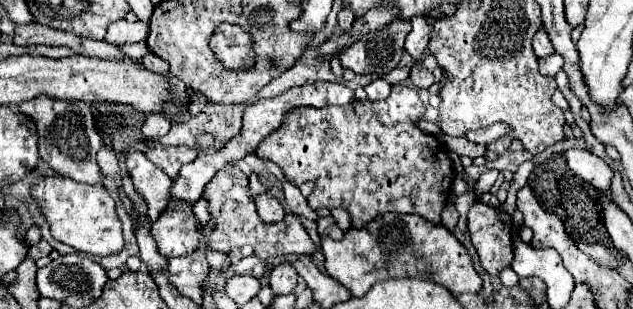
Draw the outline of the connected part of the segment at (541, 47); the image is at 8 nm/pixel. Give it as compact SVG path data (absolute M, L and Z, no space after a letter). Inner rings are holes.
M543 27L533 37L533 49L535 49L537 57L547 57L547 55L555 53L555 49L553 49L553 45L551 45L551 41L549 41L549 37L547 37L547 33L545 33Z

